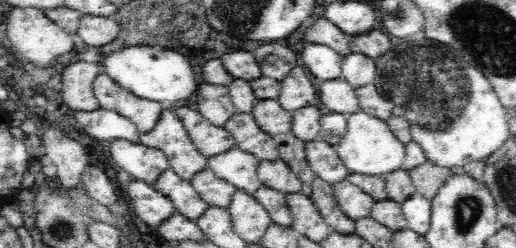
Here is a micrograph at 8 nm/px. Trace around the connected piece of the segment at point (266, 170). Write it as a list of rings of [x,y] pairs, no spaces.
[[[281,158],[261,161],[258,166],[258,178],[263,186],[284,194],[301,191],[302,181]]]

